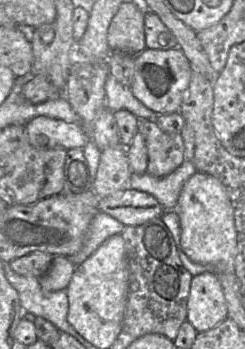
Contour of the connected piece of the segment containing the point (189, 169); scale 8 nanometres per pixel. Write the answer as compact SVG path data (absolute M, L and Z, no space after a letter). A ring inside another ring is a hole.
M188 160L164 177L155 177L148 172L131 173L128 188L151 194L165 211L175 210L184 184L196 172L193 161Z

